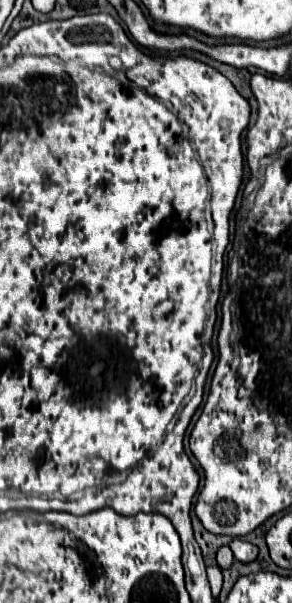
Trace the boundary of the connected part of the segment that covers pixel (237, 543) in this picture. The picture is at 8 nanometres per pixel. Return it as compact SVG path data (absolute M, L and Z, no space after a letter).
M238 538L230 544L230 550L234 552L234 558L236 558L238 562L244 562L244 564L256 560L256 556L258 556L258 548L256 548L254 544L244 542L244 540L238 540Z

